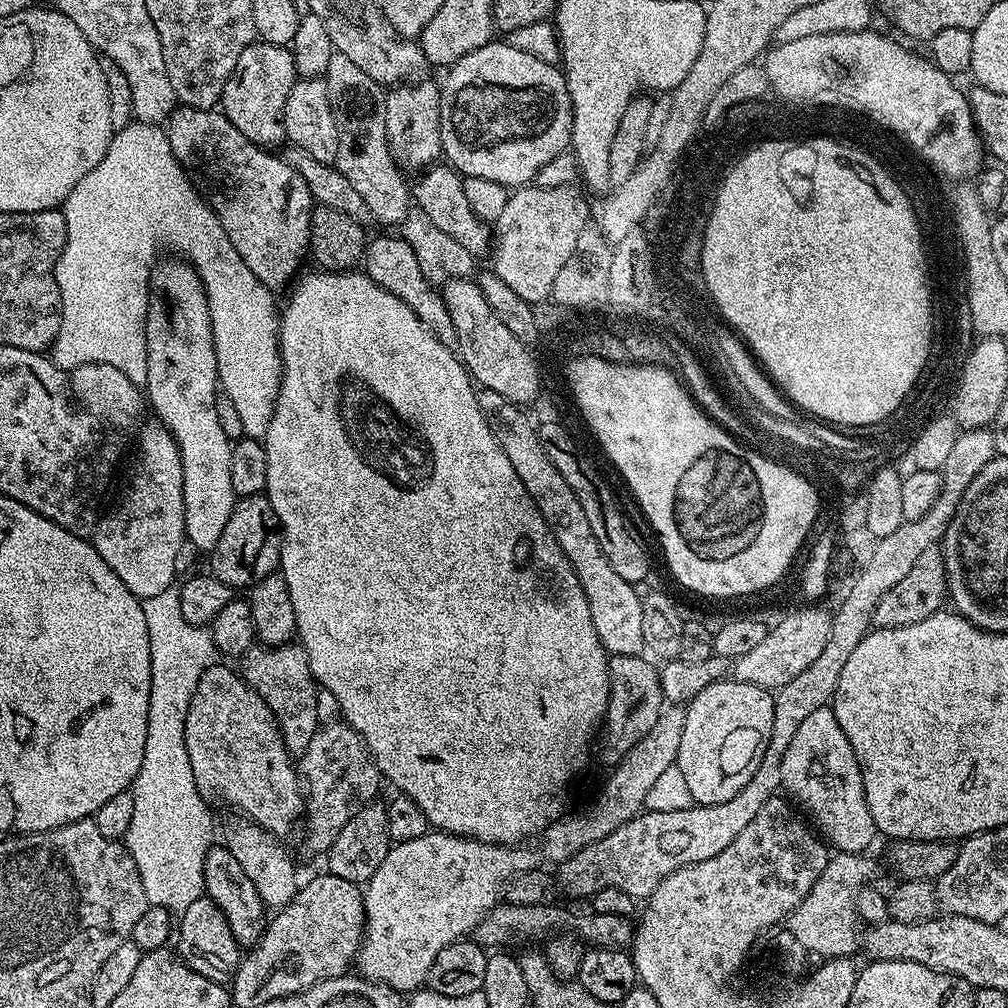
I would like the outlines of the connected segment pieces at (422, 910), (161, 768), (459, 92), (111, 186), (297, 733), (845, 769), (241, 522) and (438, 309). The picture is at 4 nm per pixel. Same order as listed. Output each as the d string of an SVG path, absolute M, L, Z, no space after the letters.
M665 707L646 738L619 757L620 765L609 774L596 804L577 816L553 819L539 833L540 840L487 844L471 836L429 830L422 838L393 843L386 858L382 858L382 866L374 870L362 888L364 941L354 961L359 975L401 994L417 991L427 981L434 958L438 958L446 946L467 937L475 929L496 907L502 896L502 886L512 877L543 869L548 863L558 866L566 858L578 854L578 850L606 838L606 834L614 834L618 826L626 826L626 822L645 811L646 794L655 780L676 763L682 726L686 726L685 709Z
M173 586L143 601L146 614L146 630L150 634L150 702L146 722L146 750L142 754L142 766L132 779L130 789L134 798L134 818L130 830L126 830L123 845L134 858L138 874L142 878L142 890L146 890L149 905L164 907L168 913L179 914L190 906L204 890L204 863L208 849L213 847L212 812L209 801L198 794L194 782L194 770L190 770L190 754L186 754L186 714L190 710L190 698L196 692L198 678L206 674L211 664L217 663L218 653L214 638L207 627L196 628L182 618L182 602L179 587Z
M493 42L466 54L457 64L447 69L448 77L442 80L440 89L440 133L442 134L442 156L461 177L473 176L486 178L505 186L524 186L535 181L538 170L550 162L558 153L565 151L572 142L572 103L568 93L568 83L563 71L555 64L542 62L542 58L534 58L534 54L526 54L526 50L514 50L506 42Z
M129 123L121 132L120 129L113 131L112 140L108 143L108 149L102 158L102 162L98 162L98 166L94 166L94 170L90 170L90 174L86 174L86 178L82 178L82 182L78 182L78 186L74 186L74 190L70 190L70 194L63 202L62 211L66 218L68 233L66 234L66 246L56 264L56 286L59 288L62 297L64 315L60 322L60 332L56 335L56 340L50 349L50 359L59 368L69 370L83 364L114 366L114 370L122 370L122 374L126 374L126 378L130 378L130 382L141 386L146 385L146 370L148 369L148 359L146 358L146 350L148 349L146 346L148 284L152 281L153 271L158 263L158 257L161 255L161 253L159 254L160 248L169 248L172 251L169 253L179 254L200 275L200 281L204 284L204 289L208 295L208 305L210 306L210 322L212 323L214 342L216 343L216 374L219 387L222 389L223 395L228 396L230 402L234 402L234 407L238 409L238 414L242 417L242 430L245 437L263 441L264 435L270 426L270 418L276 409L276 399L280 393L280 377L282 375L280 317L278 315L278 304L276 308L276 300L272 297L275 296L273 289L267 288L262 282L258 282L254 278L254 273L250 271L250 266L246 266L246 262L242 262L242 254L238 254L238 250L234 250L234 242L230 242L230 238L226 238L226 230L222 230L220 215L216 213L215 207L211 203L207 204L196 193L191 178L184 173L187 172L185 165L181 164L176 159L176 155L173 154L167 131L159 124Z
M299 643L253 646L239 657L238 671L251 688L270 706L274 718L284 735L284 745L289 756L299 758L310 746L316 729L321 727L318 718L318 685L312 676L310 662Z
M831 707L814 710L798 726L786 758L782 758L782 788L801 809L804 807L812 815L811 823L833 849L863 853L871 846L872 839L877 839L874 818L870 818L870 806L866 806L858 758L846 734L842 734L842 726L838 726Z
M267 495L239 497L232 507L230 522L226 522L226 530L222 530L222 538L218 538L210 553L211 575L229 584L233 590L251 589L253 584L279 569L283 541L280 519L274 514L274 506L270 506Z
M402 235L376 236L373 240L371 237L364 250L362 268L371 280L382 286L382 290L390 290L394 298L402 298L402 302L406 302L406 306L414 310L418 322L422 322L422 326L426 326L426 330L430 330L430 334L434 334L434 338L438 338L442 346L450 349L457 347L458 329L450 318L450 310L446 308L443 295L438 291L437 285L427 280L418 264L417 255L411 249L410 242L404 240Z

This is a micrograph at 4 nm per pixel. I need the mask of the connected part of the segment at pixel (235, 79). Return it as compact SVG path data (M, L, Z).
M257 39L250 46L246 46L246 50L242 50L242 58L238 58L238 66L234 66L234 74L226 82L224 92L220 96L219 107L250 143L265 150L275 149L275 144L283 145L286 140L286 98L290 98L290 90L296 85L297 79L291 47L268 44Z

